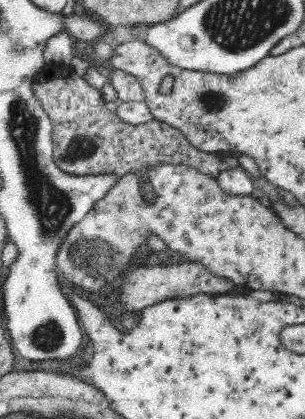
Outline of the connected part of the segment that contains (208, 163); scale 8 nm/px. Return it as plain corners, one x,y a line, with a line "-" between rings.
46,64
37,75
37,98
43,103
45,112
53,121
52,159
61,171
77,177
117,176
119,179
135,168
145,167
145,163
187,163
199,171
218,176
221,163
226,160
223,152
205,152
191,144
188,136
163,121
154,120
139,126
126,125
105,107
99,89
74,73
71,67

